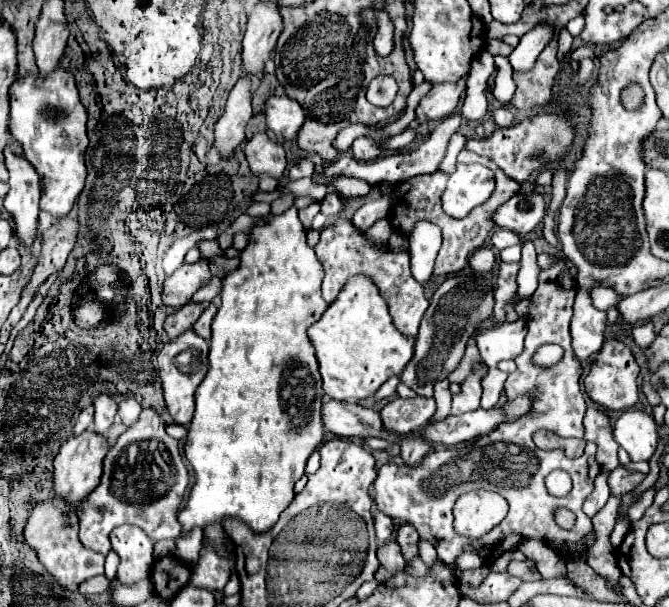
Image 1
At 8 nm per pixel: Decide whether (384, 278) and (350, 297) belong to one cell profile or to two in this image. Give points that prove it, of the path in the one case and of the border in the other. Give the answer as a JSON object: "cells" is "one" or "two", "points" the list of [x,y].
{"cells":"two","points":[[328,305],[331,305],[337,299],[341,290],[351,278],[369,278],[379,289],[379,294],[385,299],[395,328],[401,332]]}

